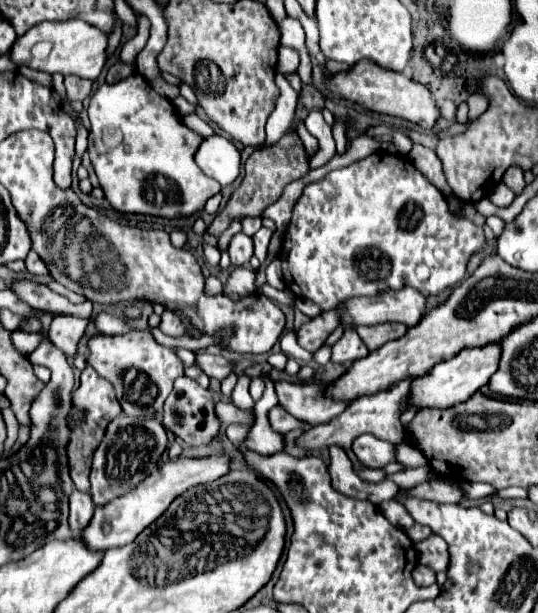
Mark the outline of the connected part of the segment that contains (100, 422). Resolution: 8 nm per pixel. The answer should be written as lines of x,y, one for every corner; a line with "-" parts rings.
86,366
82,370
80,376
80,388
74,392
74,410
70,414
70,428
74,430
72,438
70,438
70,446
68,446
68,462
70,462
70,476
74,480
74,486
80,492
88,492
90,490
90,482
88,482
88,474
90,474
90,464
92,464
92,454
98,448
98,444
104,438
104,430
108,426
108,422
112,418
116,418
122,412
118,398
116,398
116,390
114,386
102,378
92,366

